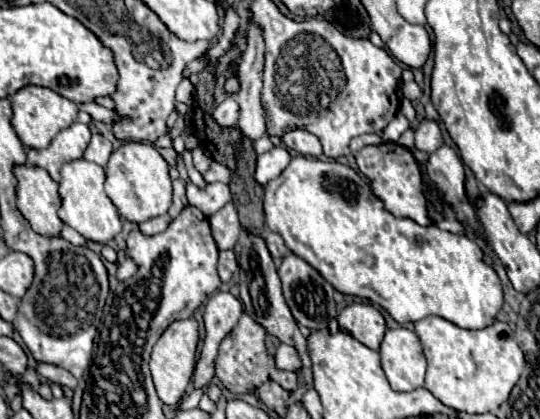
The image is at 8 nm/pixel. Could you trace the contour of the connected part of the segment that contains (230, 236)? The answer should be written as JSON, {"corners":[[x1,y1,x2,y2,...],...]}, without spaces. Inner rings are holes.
{"corners":[[227,203,223,209,219,209,215,215,211,215,209,223,211,223,211,231,213,231,213,239,215,239,217,247,233,249,239,239,239,233,241,233,237,209,233,207,233,203]]}

